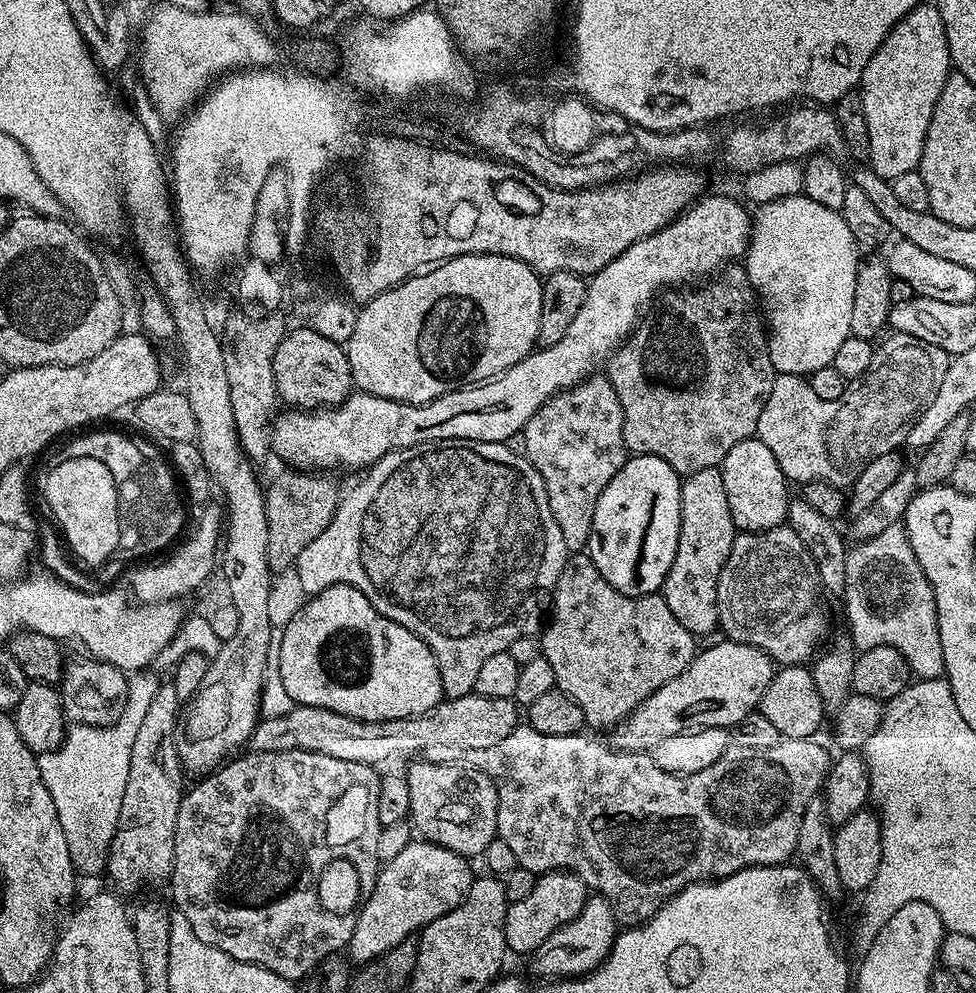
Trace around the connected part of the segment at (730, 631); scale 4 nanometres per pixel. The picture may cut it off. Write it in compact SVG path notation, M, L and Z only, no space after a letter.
M781 526L779 528L771 528L765 532L740 532L736 535L734 542L730 546L730 554L726 558L726 566L722 566L722 574L718 578L719 627L722 629L722 632L724 628L723 635L727 637L727 639L738 642L739 644L745 644L746 646L754 646L758 650L762 650L777 665L804 666L813 659L814 653L817 651L816 643L819 642L820 635L823 634L824 627L828 624L828 612L824 609L824 604L820 601L820 596L822 597L822 589L820 579L818 578L816 563L810 558L806 546L802 546L802 538L798 538L798 534L794 534L792 528Z

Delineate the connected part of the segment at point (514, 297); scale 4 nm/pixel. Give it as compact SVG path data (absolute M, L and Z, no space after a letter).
M482 252L478 256L456 256L452 260L445 260L443 264L437 264L413 274L401 284L394 285L390 290L378 294L374 299L367 301L364 308L355 313L352 322L352 333L346 341L346 351L350 370L352 371L352 383L359 391L368 392L378 398L397 400L403 404L429 404L434 398L438 398L447 392L453 392L459 388L467 388L474 384L482 384L485 380L495 380L510 366L522 362L537 347L540 338L540 319L542 318L542 276L526 262L509 256L495 256L489 252Z

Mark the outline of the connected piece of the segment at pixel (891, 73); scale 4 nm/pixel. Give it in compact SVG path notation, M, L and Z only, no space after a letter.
M922 2L917 8L910 10L910 14L906 14L906 18L899 20L894 30L890 30L882 46L878 46L878 50L870 58L870 62L866 62L866 70L862 70L858 91L862 98L862 110L866 114L867 163L883 180L891 182L900 174L919 169L922 146L926 142L926 130L930 130L930 118L934 114L938 94L942 94L942 86L946 86L952 71L950 46L946 42L946 26L942 26L942 14L932 2Z

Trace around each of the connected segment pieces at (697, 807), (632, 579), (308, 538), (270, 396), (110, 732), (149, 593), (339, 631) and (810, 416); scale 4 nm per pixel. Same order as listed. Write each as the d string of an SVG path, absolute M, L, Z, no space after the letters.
M524 722L510 734L506 734L502 742L497 742L495 746L486 746L486 750L464 750L454 746L435 744L427 749L426 756L429 761L437 764L467 766L477 773L490 777L498 794L496 835L498 839L510 846L517 865L530 870L533 874L561 870L573 872L589 890L604 896L606 902L610 902L610 906L615 910L617 921L628 926L645 923L667 900L671 900L683 888L688 888L691 884L724 880L727 876L733 876L747 868L765 868L771 864L789 863L796 854L798 830L802 826L806 806L810 801L817 799L818 793L824 787L824 781L828 779L830 767L830 755L828 756L827 750L819 744L819 739L781 739L780 744L770 750L750 750L746 746L732 744L726 750L726 754L722 754L722 758L714 762L714 766L706 766L706 770L679 776L662 770L662 766L658 766L658 762L654 762L654 758L648 752L621 752L618 748L611 747L607 743L599 744L598 741L591 740L590 737L584 735L547 736Z
M632 454L624 461L622 470L610 478L610 486L602 490L598 506L594 506L594 526L590 530L586 554L614 590L627 596L651 596L663 589L664 579L678 550L681 483L680 473L662 462L662 458Z
M284 470L267 485L264 498L266 506L266 522L270 530L270 550L268 566L273 570L291 569L296 563L298 554L330 526L340 505L341 489L336 489L336 480L332 474L320 470Z
M241 306L238 309L240 320L234 321L222 332L234 424L241 446L252 462L258 462L264 455L272 452L272 422L278 412L274 382L274 350L278 350L278 342L282 342L286 331L284 314L284 308L272 306L270 316L264 318L262 314L252 314L246 306Z
M141 670L128 676L128 693L126 706L118 718L118 722L107 724L104 728L72 724L65 731L60 747L52 752L39 753L42 782L46 782L46 790L50 790L50 798L54 798L54 810L58 810L58 822L62 822L62 830L66 834L66 846L70 846L70 858L77 873L81 877L96 876L108 866L108 848L118 826L118 814L122 810L122 794L126 794L126 778L130 774L130 750L134 747L134 737L150 706L154 694L158 694L161 686L159 679L151 676L151 671Z
M210 502L201 507L198 518L192 528L187 529L185 536L173 547L174 551L168 558L158 564L150 564L134 569L128 576L128 584L139 603L160 603L168 600L181 599L196 589L212 572L214 562L218 560L220 539L224 514Z
M331 584L309 600L312 601L278 636L280 677L293 705L318 706L359 720L393 720L426 714L440 703L444 696L442 678L438 662L426 642L406 630L406 626L374 610L362 590L349 584Z
M892 332L889 337L889 340L881 339L875 345L866 374L851 381L844 392L833 400L818 398L805 377L777 374L774 378L770 398L766 398L766 406L762 406L762 418L758 418L756 436L770 446L770 454L778 458L785 480L797 480L800 486L821 480L844 490L856 481L867 464L874 462L874 458L897 451L905 443L911 427L934 400L938 386L942 386L950 353L938 346L930 346L930 342L922 342L922 338L910 338L910 334Z

